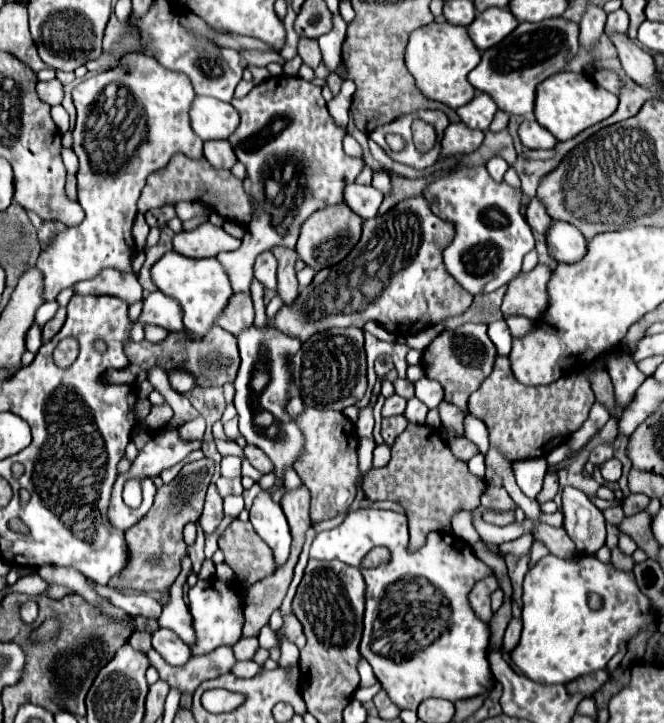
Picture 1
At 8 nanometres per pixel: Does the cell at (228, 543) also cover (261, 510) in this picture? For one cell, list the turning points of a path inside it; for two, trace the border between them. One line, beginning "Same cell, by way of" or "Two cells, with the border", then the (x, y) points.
Two cells, with the border (250, 521), (255, 532), (259, 534), (273, 551), (278, 567)

